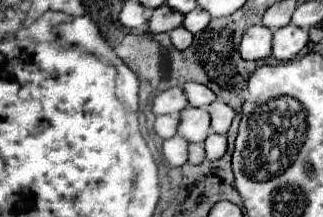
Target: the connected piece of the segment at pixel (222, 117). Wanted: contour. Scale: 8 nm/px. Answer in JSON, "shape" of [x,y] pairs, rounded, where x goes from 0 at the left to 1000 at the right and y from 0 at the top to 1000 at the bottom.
{"shape":[[[653,470],[641,488],[641,516],[653,535],[653,599],[672,608],[672,618],[703,618],[709,581],[715,581],[715,553],[728,535],[721,498],[709,498],[697,470]]]}

